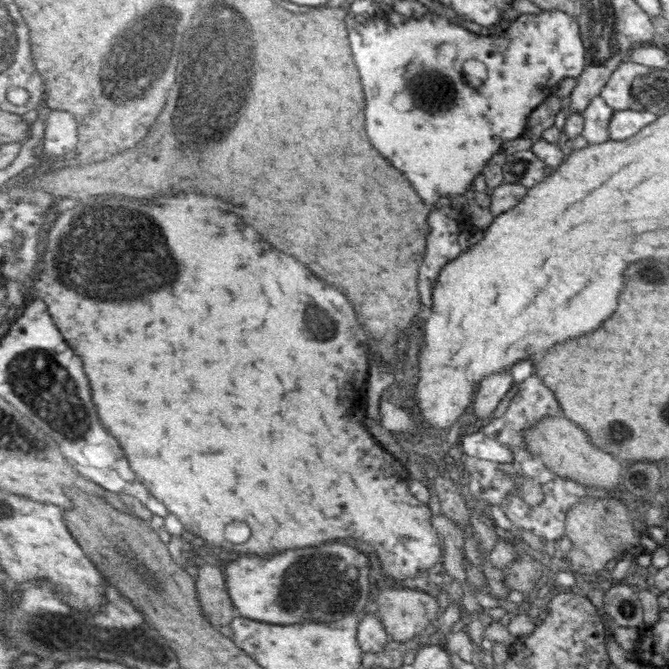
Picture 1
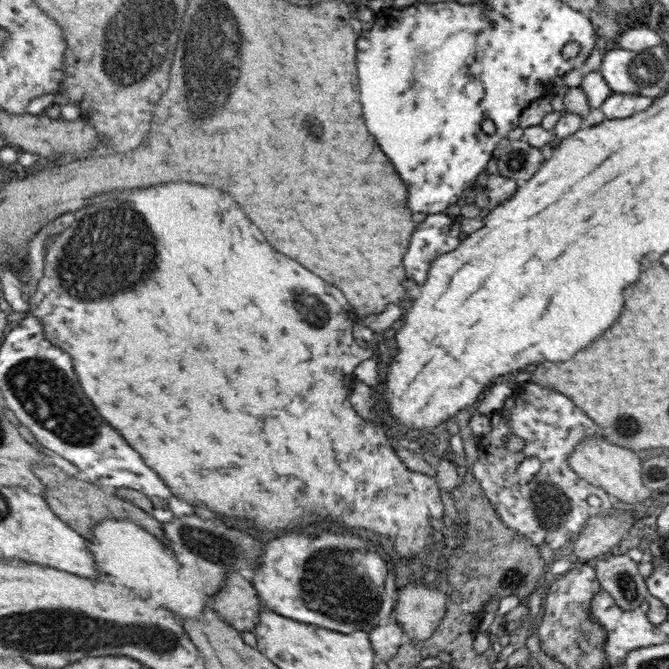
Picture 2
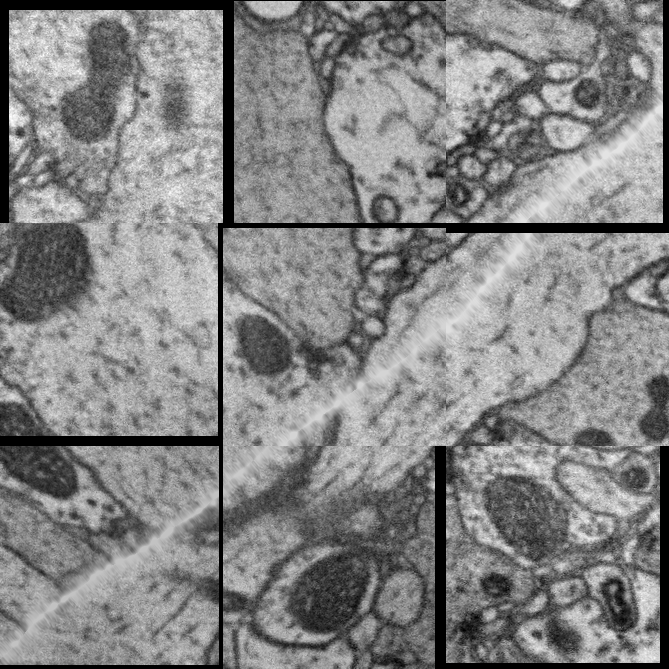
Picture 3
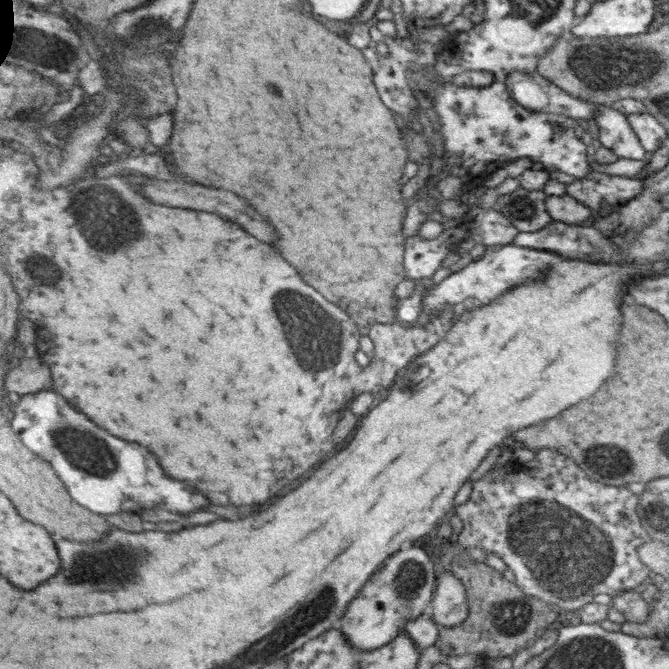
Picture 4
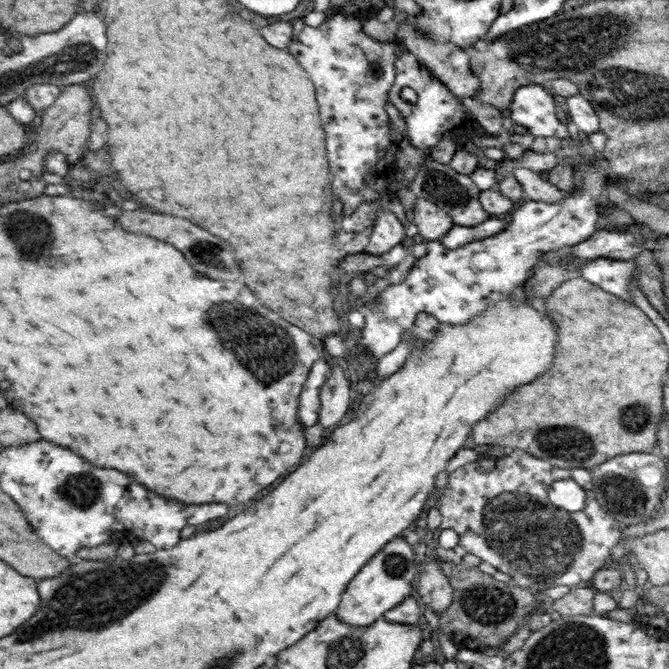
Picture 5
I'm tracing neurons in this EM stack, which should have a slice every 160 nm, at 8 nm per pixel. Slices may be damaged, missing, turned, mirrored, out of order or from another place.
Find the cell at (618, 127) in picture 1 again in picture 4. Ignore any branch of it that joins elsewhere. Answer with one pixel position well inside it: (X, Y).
(615, 134)

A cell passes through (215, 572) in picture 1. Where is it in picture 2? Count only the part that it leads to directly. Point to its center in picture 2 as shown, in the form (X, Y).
(240, 606)

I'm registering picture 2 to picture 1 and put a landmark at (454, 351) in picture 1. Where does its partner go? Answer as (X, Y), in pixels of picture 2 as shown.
(452, 334)

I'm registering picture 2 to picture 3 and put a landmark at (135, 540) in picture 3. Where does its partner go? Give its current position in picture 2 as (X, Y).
(164, 491)

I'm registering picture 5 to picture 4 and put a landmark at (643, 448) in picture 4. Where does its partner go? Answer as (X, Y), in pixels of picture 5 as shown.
(604, 429)

